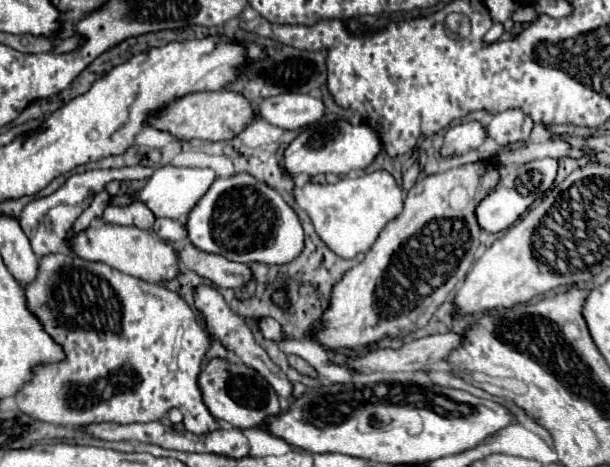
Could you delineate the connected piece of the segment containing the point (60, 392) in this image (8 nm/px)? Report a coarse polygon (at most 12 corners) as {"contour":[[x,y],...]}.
{"contour":[[68,250],[24,286],[66,360],[16,402],[62,426],[236,428],[192,308]]}

